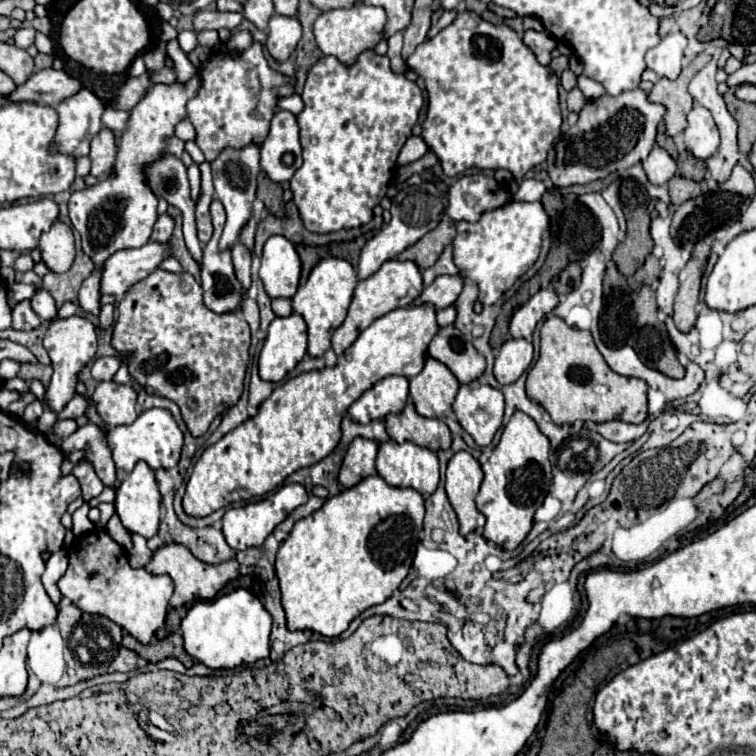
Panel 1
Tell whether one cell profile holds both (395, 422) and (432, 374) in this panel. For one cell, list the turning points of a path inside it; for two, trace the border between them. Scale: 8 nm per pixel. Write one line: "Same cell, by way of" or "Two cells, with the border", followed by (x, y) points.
Two cells, with the border (411, 399), (419, 415), (428, 418), (445, 420)

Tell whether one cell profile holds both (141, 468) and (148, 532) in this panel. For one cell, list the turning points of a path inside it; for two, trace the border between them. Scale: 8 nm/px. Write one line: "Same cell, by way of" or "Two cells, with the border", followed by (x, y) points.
Same cell, by way of (144, 500)

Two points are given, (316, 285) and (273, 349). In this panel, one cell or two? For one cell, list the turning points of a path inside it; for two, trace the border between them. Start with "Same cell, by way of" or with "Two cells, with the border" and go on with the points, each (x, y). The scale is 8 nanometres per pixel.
Two cells, with the border (293, 312), (297, 312), (299, 315), (302, 315), (302, 318), (305, 320), (305, 323), (307, 324), (307, 354)

